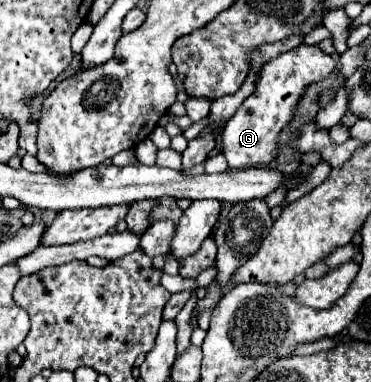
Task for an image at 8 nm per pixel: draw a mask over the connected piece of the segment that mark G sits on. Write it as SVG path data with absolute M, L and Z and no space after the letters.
M298 46L270 60L260 74L256 90L242 102L236 114L222 130L224 150L230 168L256 168L258 164L270 164L278 156L278 134L296 116L296 104L304 96L304 90L328 78L336 70L336 60L314 46Z

